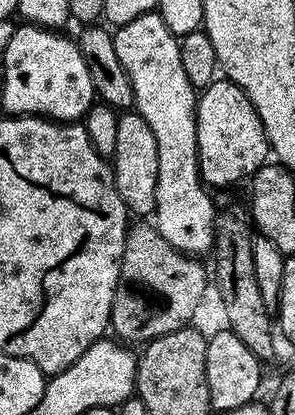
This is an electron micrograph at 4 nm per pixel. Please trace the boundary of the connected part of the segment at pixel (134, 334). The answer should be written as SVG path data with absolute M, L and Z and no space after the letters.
M134 224L125 237L120 281L112 302L110 328L114 336L134 345L190 326L207 279L207 267L201 262L200 258L177 251L156 226Z

